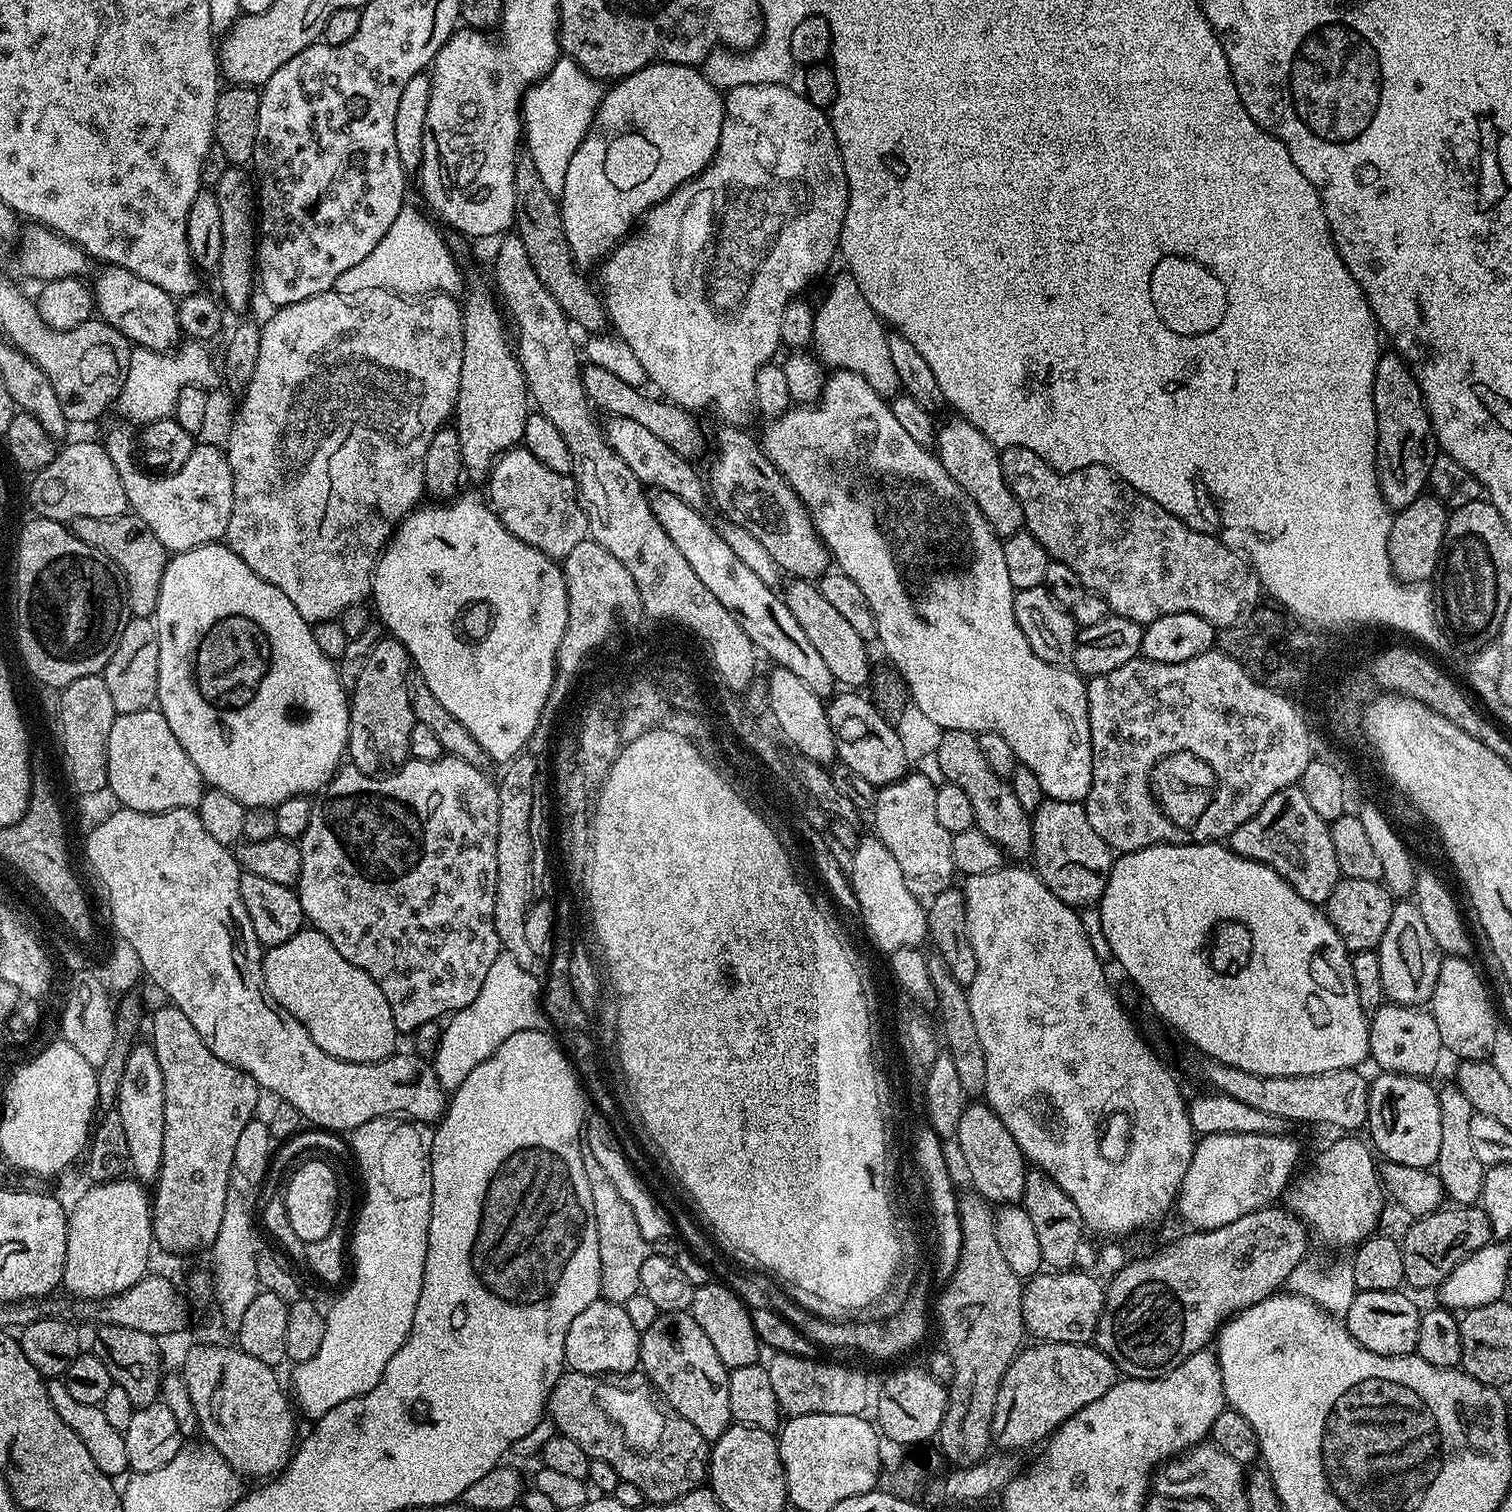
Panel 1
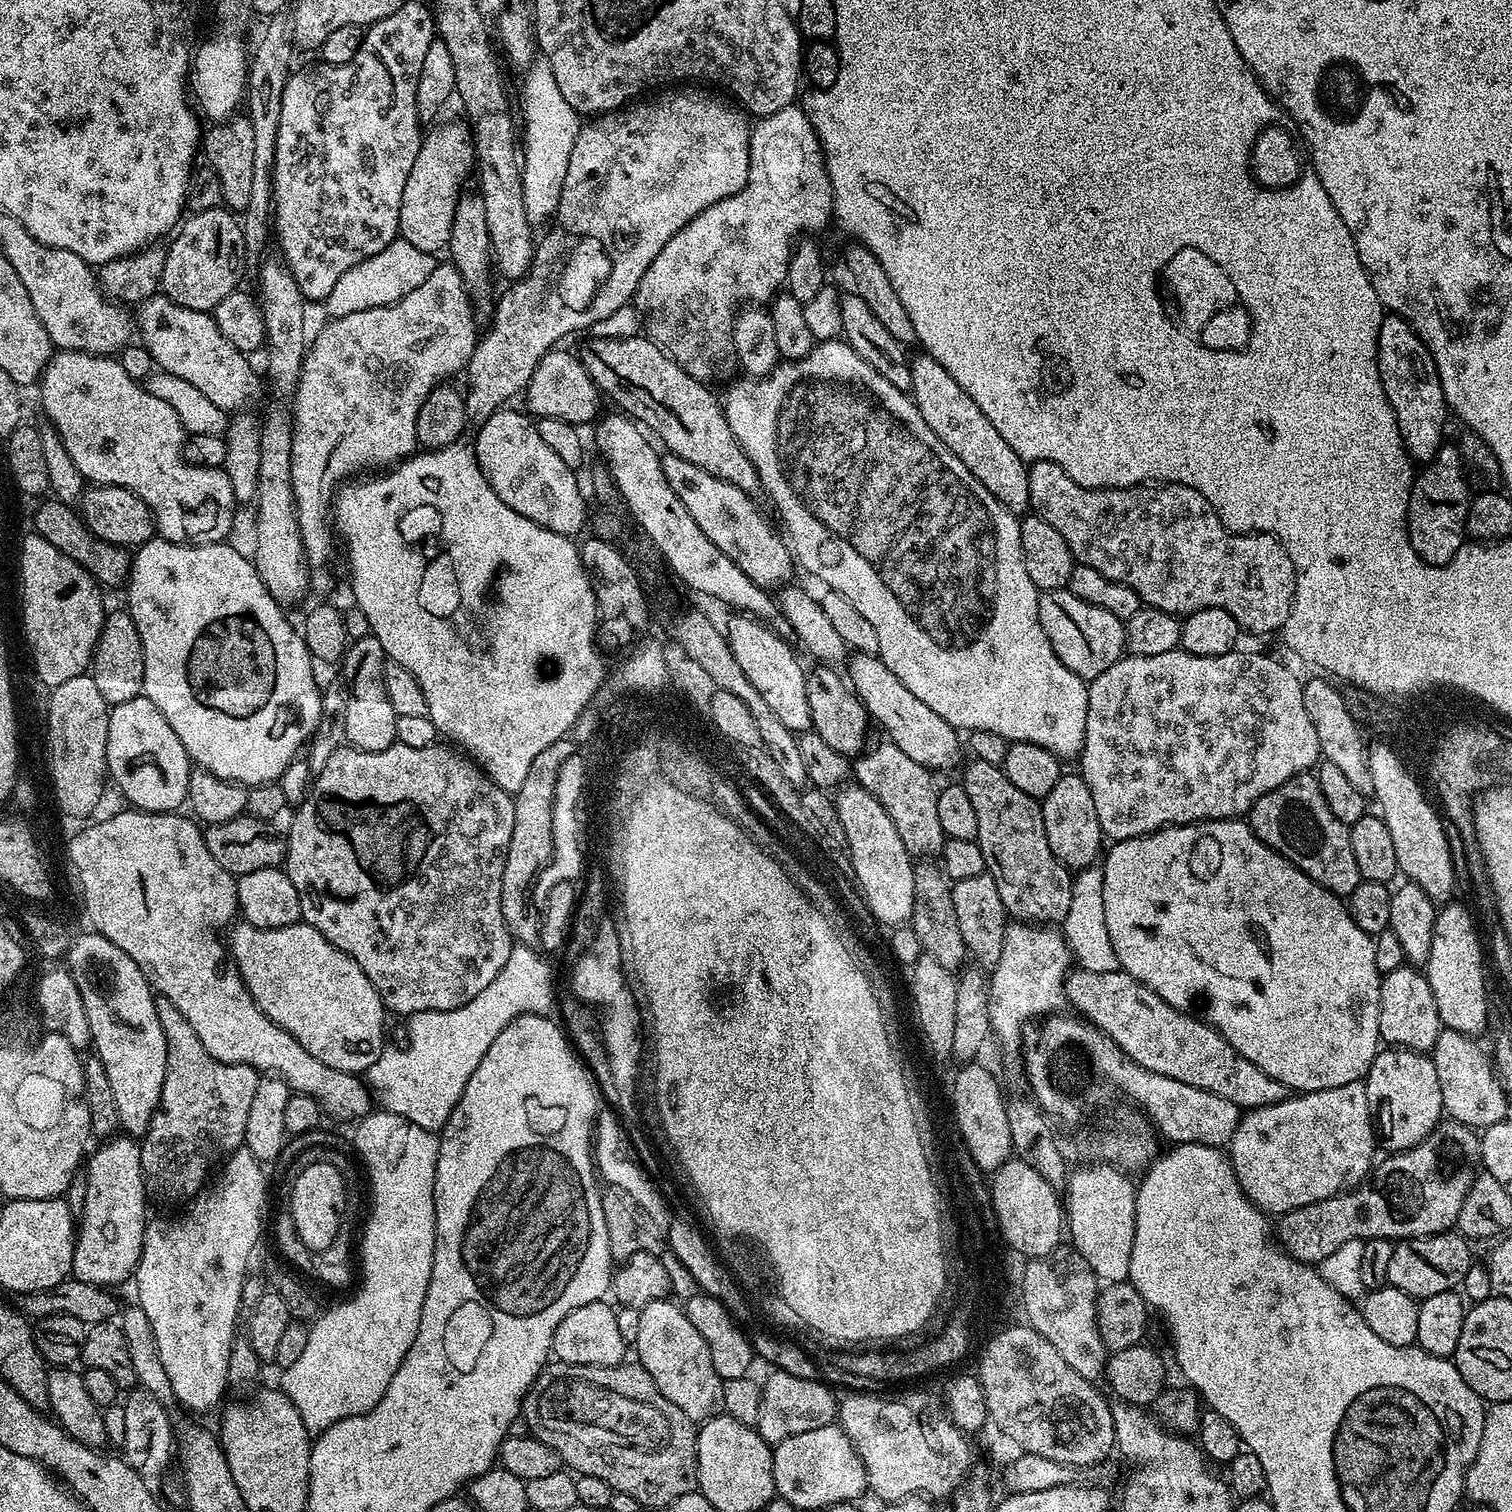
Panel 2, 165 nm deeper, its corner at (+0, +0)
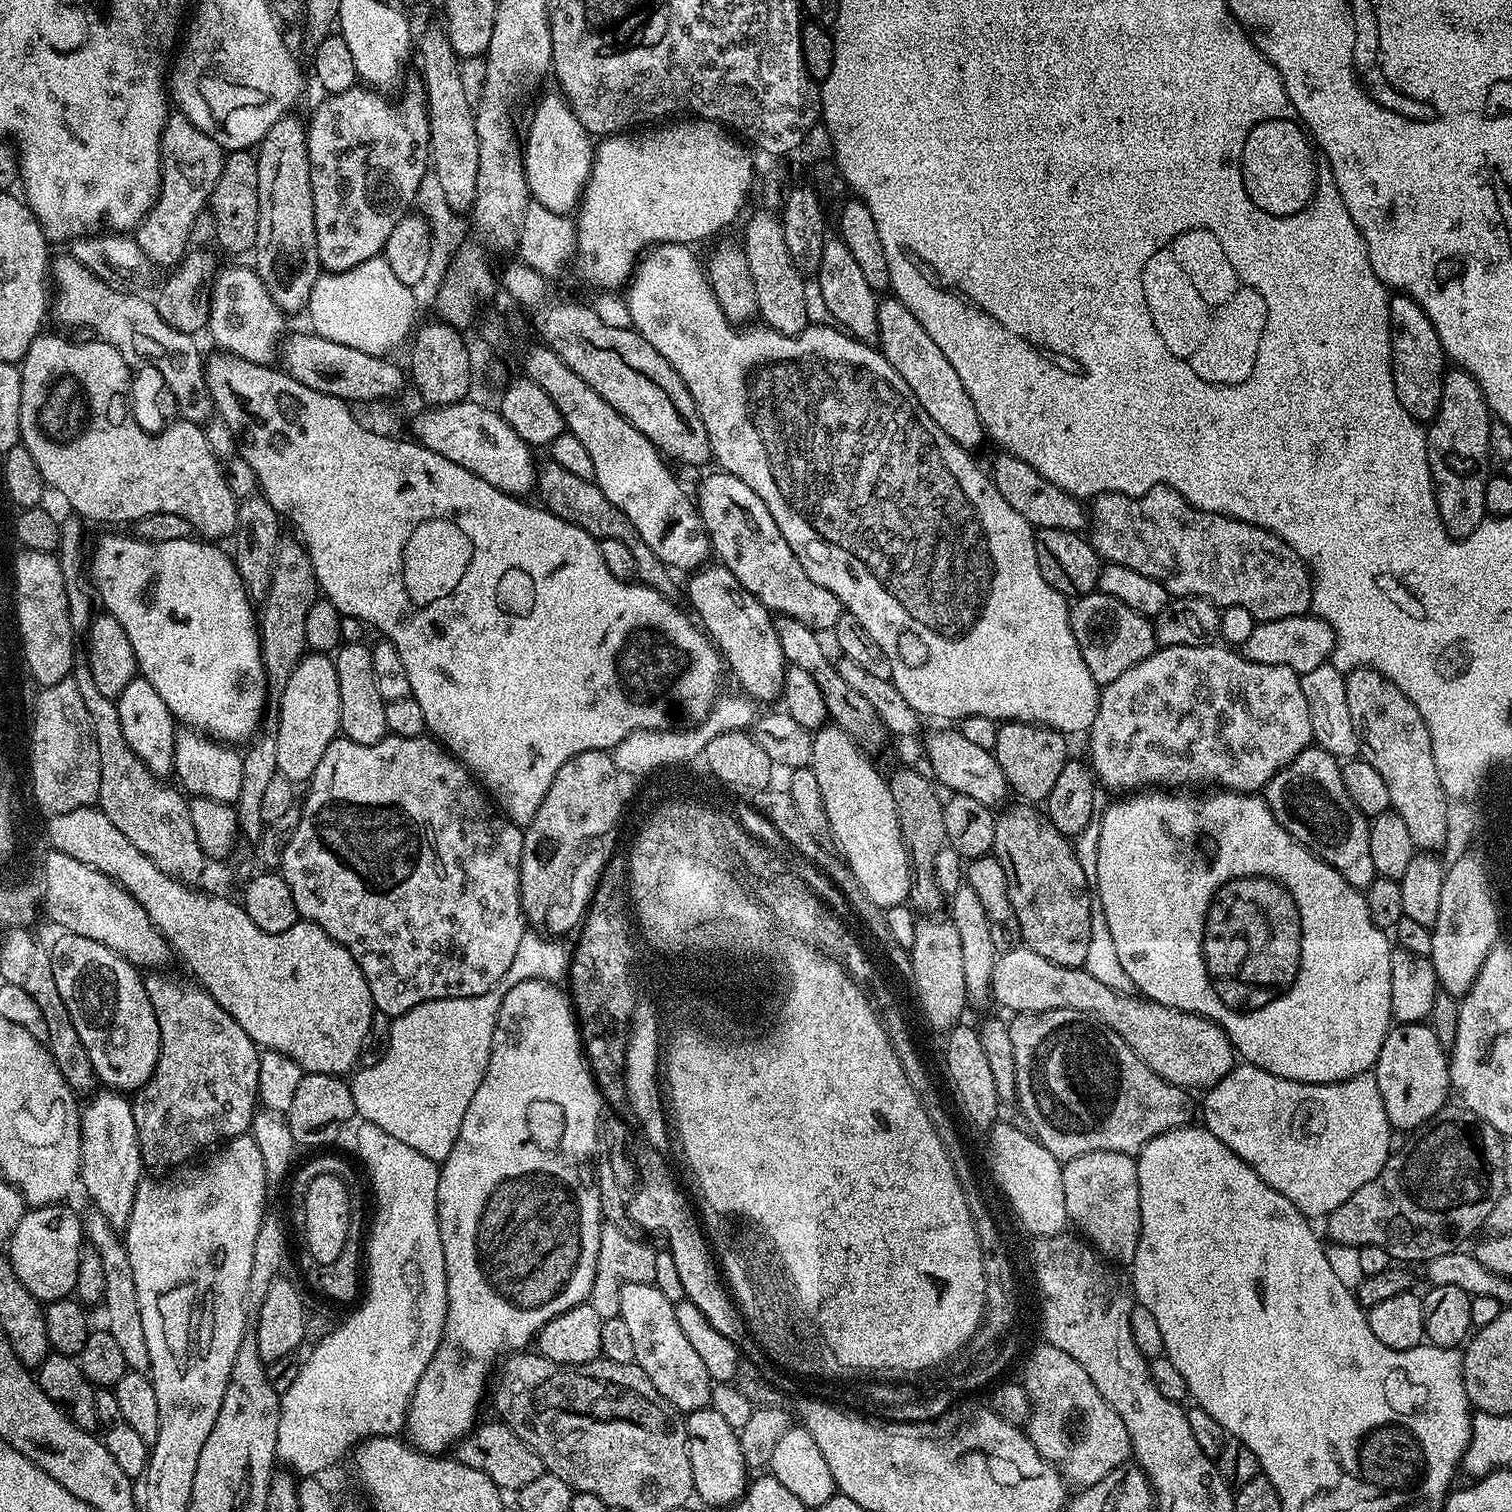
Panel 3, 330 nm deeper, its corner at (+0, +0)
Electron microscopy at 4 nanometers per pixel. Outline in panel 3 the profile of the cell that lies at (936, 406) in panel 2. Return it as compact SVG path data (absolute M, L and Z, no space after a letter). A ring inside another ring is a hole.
M895 294L881 299L878 303L878 350L894 366L894 370L910 386L914 398L934 418L938 430L946 434L960 448L976 450L986 440L984 424L978 418L978 410L974 410L974 402L970 394L966 394L966 386L962 386L962 378L958 378L954 366L946 359L946 354L938 350L934 338L922 330L922 322L906 310L906 306Z

